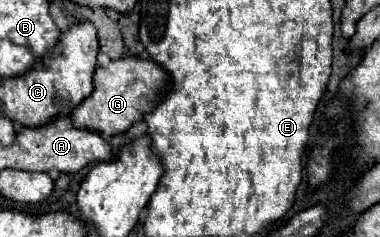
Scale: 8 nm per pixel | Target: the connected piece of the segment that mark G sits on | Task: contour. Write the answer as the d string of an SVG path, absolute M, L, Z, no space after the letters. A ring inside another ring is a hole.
M118 58L104 68L94 72L94 92L74 108L70 114L76 128L86 128L102 138L112 138L116 134L126 134L134 122L140 122L144 114L158 106L160 94L168 88L166 72L152 60L142 58Z

